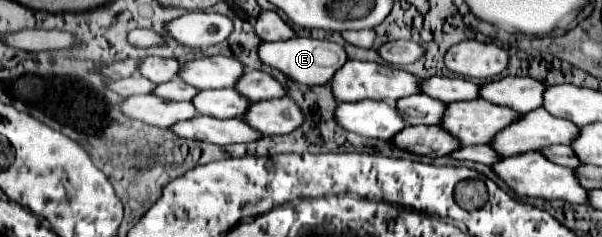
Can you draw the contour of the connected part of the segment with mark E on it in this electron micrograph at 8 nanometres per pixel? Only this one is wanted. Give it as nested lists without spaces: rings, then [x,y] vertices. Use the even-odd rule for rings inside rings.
[[[292,37],[284,41],[262,41],[258,45],[258,57],[264,65],[274,67],[282,71],[286,77],[304,83],[304,85],[324,85],[328,79],[332,79],[334,71],[338,71],[346,63],[346,51],[344,47],[332,43],[332,41],[320,41],[320,39],[310,39],[310,37]]]

